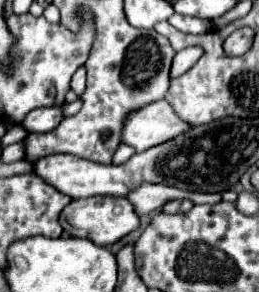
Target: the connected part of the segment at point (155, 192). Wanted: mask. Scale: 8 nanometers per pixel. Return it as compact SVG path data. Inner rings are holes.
M142 183L136 189L132 189L126 197L134 205L138 215L154 213L154 211L162 209L168 201L174 201L174 199L192 199L194 203L218 201L218 195L214 195L214 193L184 193L182 189L176 189L170 185L160 185L160 183Z

